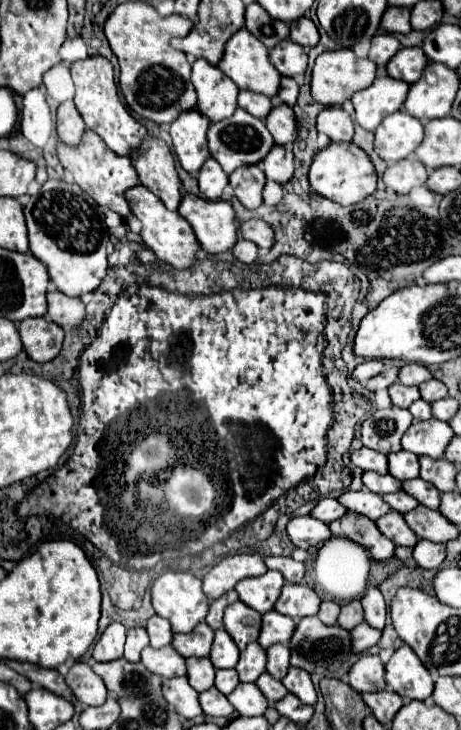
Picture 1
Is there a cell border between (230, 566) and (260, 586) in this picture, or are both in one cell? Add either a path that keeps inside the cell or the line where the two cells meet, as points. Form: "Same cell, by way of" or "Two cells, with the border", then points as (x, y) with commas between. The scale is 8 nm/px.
Two cells, with the border (234, 590), (235, 585), (239, 581), (242, 581), (246, 578), (260, 577), (261, 575), (264, 575), (268, 570)

